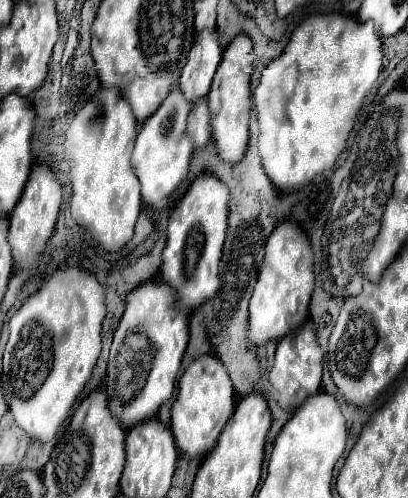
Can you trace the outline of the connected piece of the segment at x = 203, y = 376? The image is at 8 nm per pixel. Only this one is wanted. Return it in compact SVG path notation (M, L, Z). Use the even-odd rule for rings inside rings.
M210 354L196 358L180 378L178 396L172 406L170 430L174 434L178 450L188 456L206 456L214 448L232 412L234 412L234 388L224 364Z

